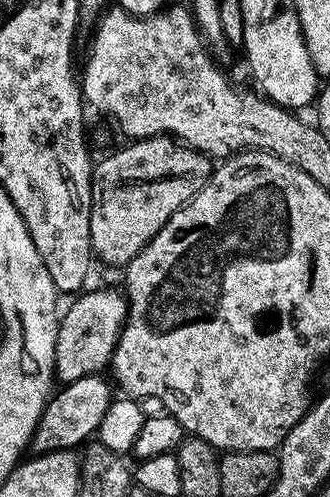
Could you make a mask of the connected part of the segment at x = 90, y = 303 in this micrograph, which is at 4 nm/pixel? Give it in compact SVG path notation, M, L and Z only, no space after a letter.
M119 288L81 292L68 310L63 310L54 347L55 380L67 383L83 377L95 377L109 368L124 321L128 317L128 299Z

